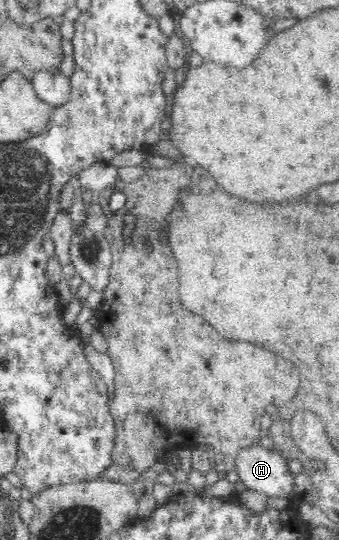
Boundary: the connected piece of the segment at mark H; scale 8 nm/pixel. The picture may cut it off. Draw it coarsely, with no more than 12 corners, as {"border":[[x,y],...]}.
{"border":[[275,448],[241,449],[232,468],[246,489],[287,497],[295,478]]}

